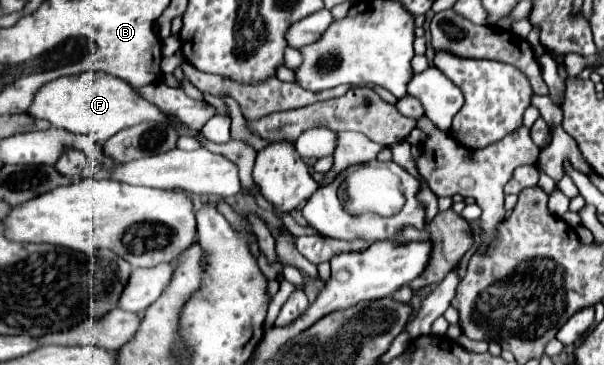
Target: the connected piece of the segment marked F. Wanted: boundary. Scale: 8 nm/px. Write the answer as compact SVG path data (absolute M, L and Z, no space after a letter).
M80 73L70 77L60 77L42 89L36 91L28 115L36 119L46 119L58 129L66 129L72 133L90 135L98 145L108 141L108 137L118 131L144 123L144 121L164 121L148 101L140 101L136 97L136 89L128 83L108 77L106 73Z

